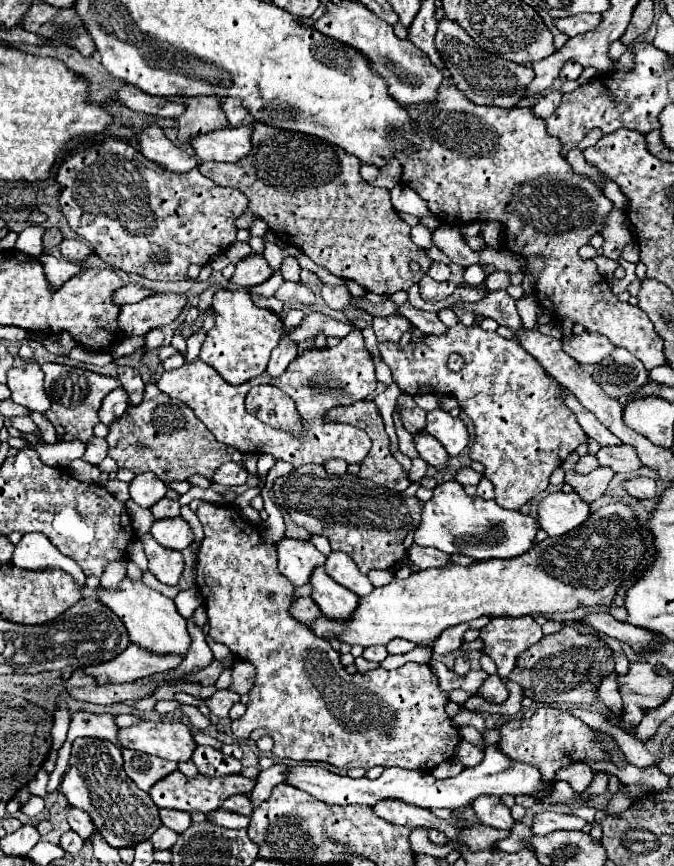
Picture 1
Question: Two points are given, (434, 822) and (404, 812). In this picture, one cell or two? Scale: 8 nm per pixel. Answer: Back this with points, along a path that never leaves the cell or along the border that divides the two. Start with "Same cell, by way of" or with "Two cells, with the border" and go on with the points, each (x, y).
Same cell, by way of (419, 815)

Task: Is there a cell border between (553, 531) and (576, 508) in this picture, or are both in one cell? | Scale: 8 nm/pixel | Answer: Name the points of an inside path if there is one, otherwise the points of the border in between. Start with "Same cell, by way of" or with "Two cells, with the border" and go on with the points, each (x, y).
Same cell, by way of (567, 521)

